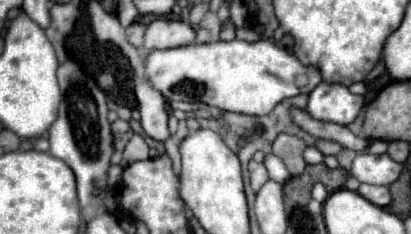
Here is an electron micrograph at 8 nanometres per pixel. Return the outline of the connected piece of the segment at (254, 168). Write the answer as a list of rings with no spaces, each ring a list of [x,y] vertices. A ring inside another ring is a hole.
[[[251,161],[249,163],[249,173],[251,173],[251,189],[257,193],[259,187],[265,183],[265,167],[261,163]]]

